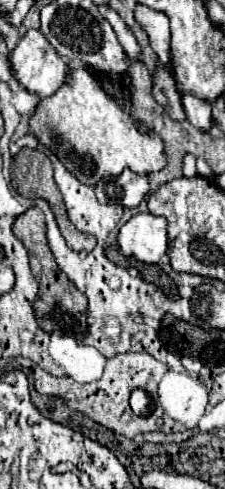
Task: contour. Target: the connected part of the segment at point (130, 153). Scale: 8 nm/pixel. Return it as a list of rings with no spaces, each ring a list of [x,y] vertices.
[[[72,69],[72,81],[58,93],[44,99],[30,117],[30,131],[40,143],[50,147],[66,169],[84,185],[96,185],[100,179],[120,175],[126,167],[134,173],[148,175],[168,165],[166,147],[160,135],[136,123],[122,107],[112,101],[98,81],[86,69]]]

